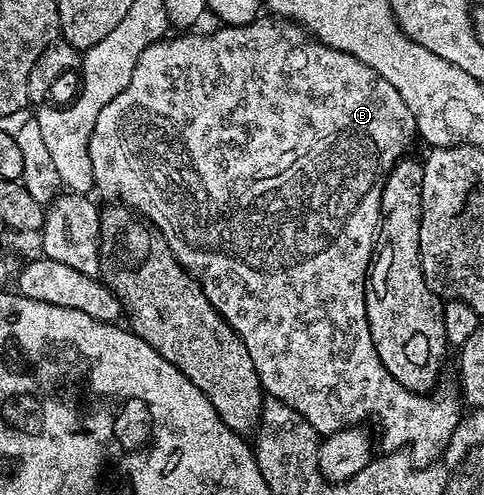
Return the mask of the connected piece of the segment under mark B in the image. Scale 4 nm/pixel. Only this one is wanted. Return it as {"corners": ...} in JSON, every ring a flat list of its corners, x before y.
{"corners":[[275,16,257,17,255,22,247,22,245,26,226,26,221,25,220,30,216,30,213,34,192,34,196,32,184,32,181,38,172,38,169,42,165,40,157,40,151,42,138,56,136,66,132,70,130,80,126,84,126,88,122,88,122,92,118,92,118,96,114,96,110,100,110,104,106,104,106,108,102,108,98,112,98,120,94,120,92,131,90,132,90,140,88,141,88,152,90,154,90,168,92,169,92,181,95,189,100,189,100,194,104,198,121,198,123,205,129,210,136,211,142,218,148,219,155,226,156,231,161,234,166,240,166,244,170,248,170,252,174,252,174,256,183,264,185,270,199,282,202,292,206,296,206,300,210,300,218,313,230,324,230,328,234,328,234,332,238,332,238,336,242,340,242,344,246,344,246,352,250,352,250,360,254,360,254,368,260,377,260,385,264,388,264,393,268,398,277,398,279,402,286,403,290,408,294,408,297,412,307,420,317,434,327,436,344,430,348,426,360,426,364,424,367,418,377,418,380,421,380,442,378,438,378,446,384,452,400,452,404,446,412,446,410,449,410,457,413,463,416,464,431,464,441,457,442,451,447,447,452,439,454,428,460,423,462,417,462,402,459,397,456,398,452,394,440,394,437,398,428,398,432,396,421,396,419,393,408,390,402,384,398,384,394,379,387,376,379,376,380,378,368,378,368,366,372,370,379,371,381,369,380,361,375,352,370,352,370,339,368,337,368,317,366,316,366,292,368,291,368,275,372,265,372,256,376,249,376,232,380,228,380,197,382,196,382,188,386,184,388,174,396,166,396,163,401,158,409,153,408,150,412,146,412,141,417,141,418,135,416,125,414,124,414,116,410,112,410,108,406,108,406,100,402,100,402,96,398,96,398,88,394,88,394,84,390,84,390,80,386,80,382,76,378,76,378,72,374,72,374,68,370,68,366,64,362,64,362,60,358,60,354,56,350,56,341,50,330,48,326,44,317,42,315,38,309,36,295,22,281,20]]}

